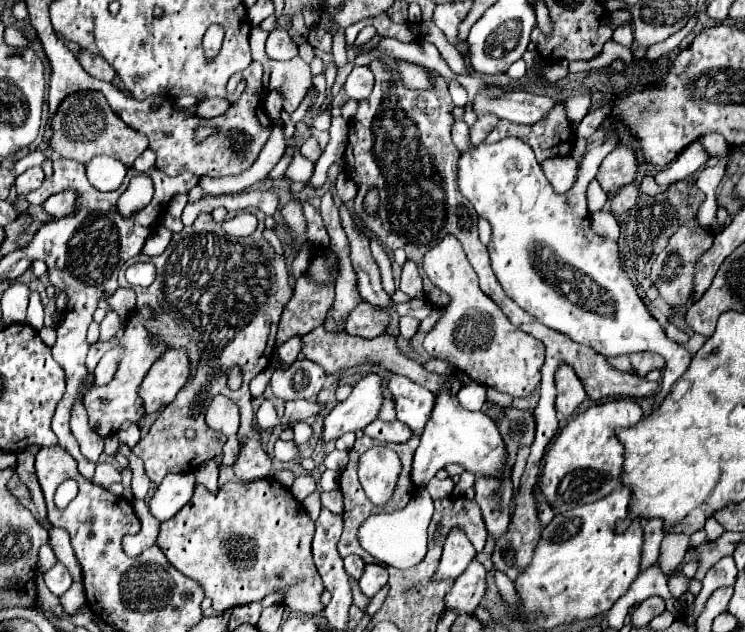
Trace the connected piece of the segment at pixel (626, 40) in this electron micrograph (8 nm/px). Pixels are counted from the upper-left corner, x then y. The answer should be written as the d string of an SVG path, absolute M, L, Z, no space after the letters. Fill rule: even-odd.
M625 24L623 26L620 26L620 28L616 28L614 30L614 36L612 36L612 40L614 42L618 42L618 44L622 44L622 46L632 46L632 27L630 24Z

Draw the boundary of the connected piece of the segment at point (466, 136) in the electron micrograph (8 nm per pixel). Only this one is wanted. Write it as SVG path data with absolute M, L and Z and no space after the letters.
M456 120L454 126L452 126L452 136L454 136L454 146L456 146L460 152L466 152L468 148L472 148L472 144L470 144L470 132L468 132L466 122Z

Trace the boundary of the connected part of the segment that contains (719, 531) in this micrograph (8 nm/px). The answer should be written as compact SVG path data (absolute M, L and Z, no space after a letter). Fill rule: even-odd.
M709 517L704 525L704 530L706 531L707 537L704 543L706 542L713 542L717 540L724 532L724 529L714 517Z

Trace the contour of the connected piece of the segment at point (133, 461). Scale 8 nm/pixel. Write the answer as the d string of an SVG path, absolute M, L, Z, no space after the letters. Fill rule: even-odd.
M120 442L119 452L129 460L132 471L131 488L134 499L144 500L150 488L151 481L148 478L144 464L140 458L134 455L128 445Z

